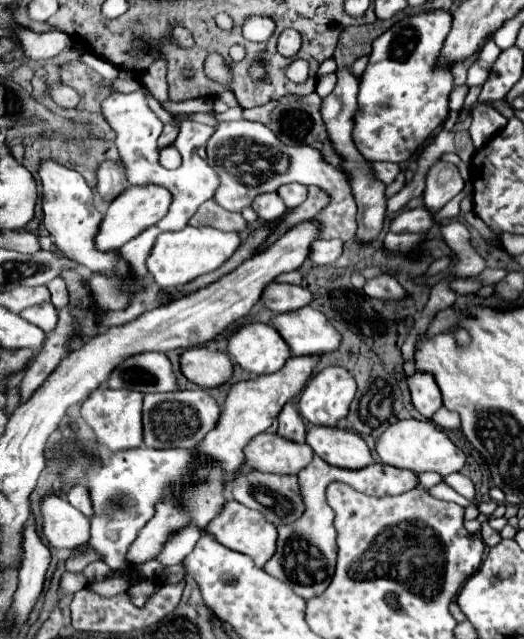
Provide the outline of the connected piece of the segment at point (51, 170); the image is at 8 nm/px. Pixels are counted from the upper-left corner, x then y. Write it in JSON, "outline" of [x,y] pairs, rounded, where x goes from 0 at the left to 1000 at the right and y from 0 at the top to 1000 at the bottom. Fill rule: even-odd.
{"outline":[[[78,250],[74,257],[74,279],[82,291],[82,351],[101,369],[105,385],[135,401],[147,413],[170,419],[174,426],[197,426],[212,432],[239,432],[242,429],[242,413],[227,404],[223,394],[216,397],[197,397],[181,391],[181,360],[193,347],[193,335],[181,326],[181,304],[158,282],[158,275],[109,250]]]}

